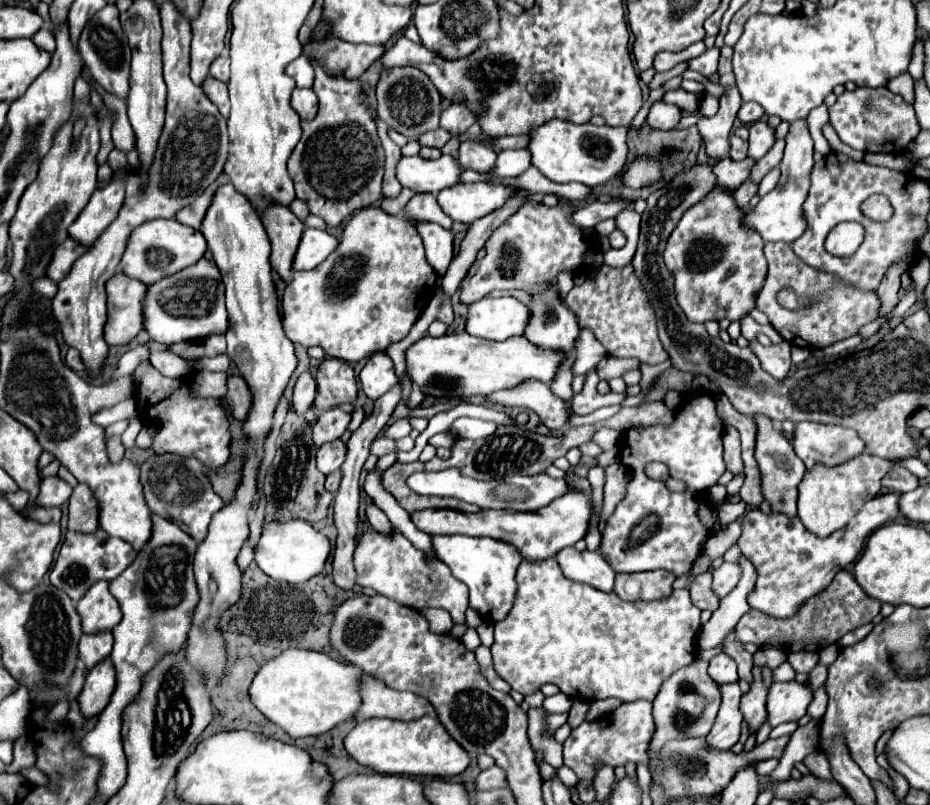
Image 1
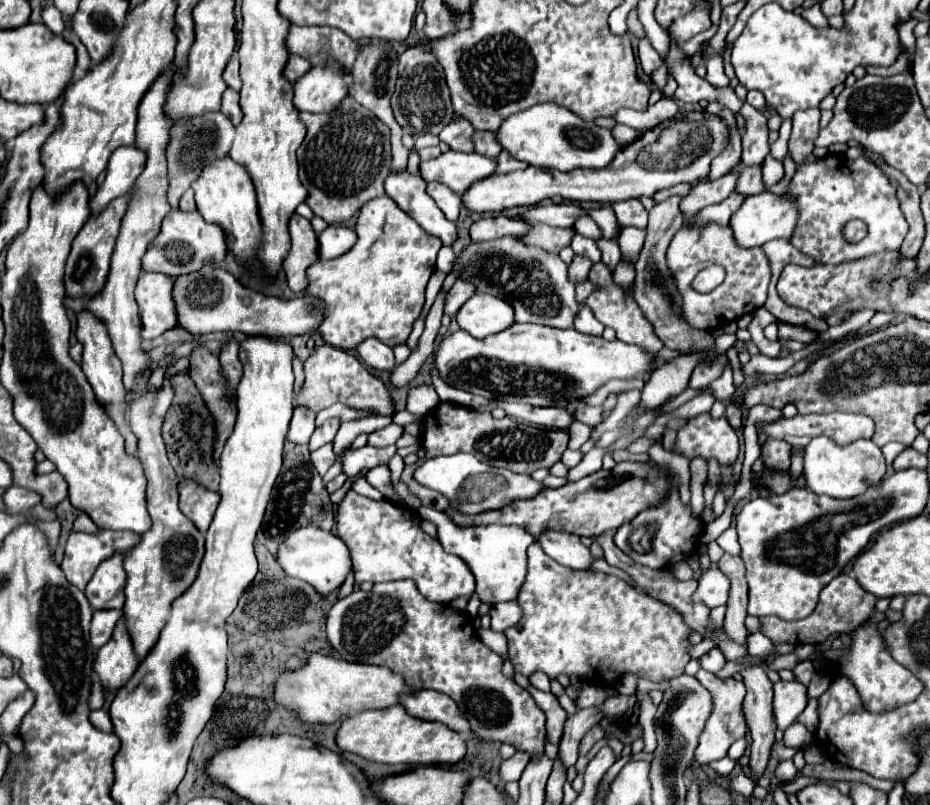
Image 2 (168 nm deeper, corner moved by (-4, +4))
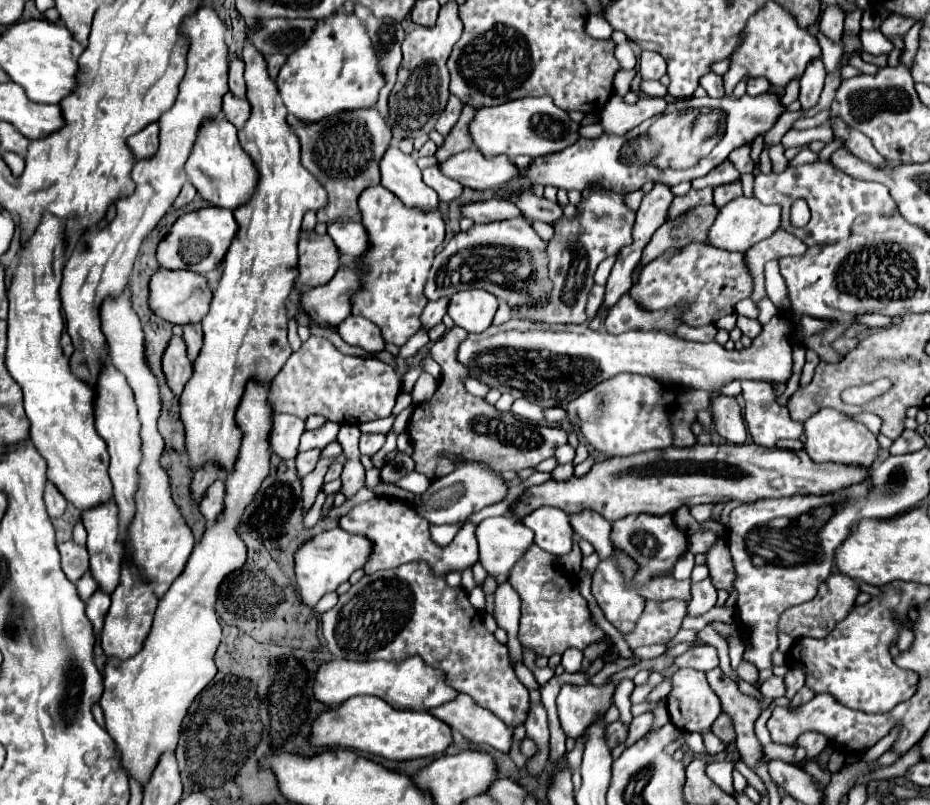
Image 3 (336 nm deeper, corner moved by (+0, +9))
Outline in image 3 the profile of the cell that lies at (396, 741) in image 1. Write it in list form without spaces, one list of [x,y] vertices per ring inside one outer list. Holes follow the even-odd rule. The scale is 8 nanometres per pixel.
[[[354,696],[342,702],[338,708],[328,708],[312,722],[308,736],[312,746],[340,746],[368,754],[382,756],[386,760],[414,760],[424,756],[442,754],[452,742],[452,730],[430,712],[396,710],[376,696]]]

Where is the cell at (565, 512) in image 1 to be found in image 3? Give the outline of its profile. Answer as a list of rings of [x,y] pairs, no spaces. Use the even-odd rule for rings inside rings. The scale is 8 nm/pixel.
[[[694,444],[690,448],[670,446],[634,454],[630,458],[608,458],[604,462],[596,462],[582,478],[572,476],[566,482],[548,480],[540,486],[532,486],[512,508],[518,516],[526,516],[538,506],[558,506],[566,514],[590,508],[614,522],[642,512],[662,516],[676,512],[680,506],[718,504],[730,500],[748,504],[762,498],[784,498],[794,494],[822,496],[864,482],[870,478],[870,470],[872,468],[854,464],[844,466],[838,462],[816,464],[810,460],[806,450],[794,452],[764,448],[758,444]]]

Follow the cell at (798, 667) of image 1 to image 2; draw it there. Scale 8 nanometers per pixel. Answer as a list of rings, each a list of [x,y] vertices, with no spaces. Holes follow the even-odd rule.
[[[802,661],[802,663],[798,663],[798,665],[794,667],[794,675],[796,675],[796,679],[798,679],[800,683],[808,685],[810,679],[812,679],[812,675],[814,675],[812,661]]]

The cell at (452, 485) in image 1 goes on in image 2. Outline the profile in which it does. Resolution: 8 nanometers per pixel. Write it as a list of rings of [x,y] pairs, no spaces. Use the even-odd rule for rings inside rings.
[[[466,453],[426,459],[414,471],[414,479],[420,485],[440,491],[444,497],[448,497],[450,509],[454,509],[454,511],[460,509],[460,513],[468,513],[468,515],[480,513],[480,511],[490,511],[490,509],[500,509],[518,499],[534,499],[534,495],[538,495],[544,489],[542,481],[536,481],[530,475],[490,467],[488,463],[482,463],[482,461],[474,459],[474,455],[466,455]]]

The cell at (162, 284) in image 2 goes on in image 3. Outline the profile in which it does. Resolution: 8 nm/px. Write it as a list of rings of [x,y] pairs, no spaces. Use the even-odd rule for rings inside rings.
[[[158,270],[150,280],[150,306],[160,318],[166,318],[172,324],[192,324],[200,322],[210,308],[212,288],[208,280],[192,270]]]

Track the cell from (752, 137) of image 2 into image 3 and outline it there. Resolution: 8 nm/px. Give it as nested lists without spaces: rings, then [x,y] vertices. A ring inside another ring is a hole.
[[[742,146],[742,148],[734,150],[734,154],[730,154],[728,162],[732,162],[732,166],[740,174],[748,174],[748,172],[754,170],[754,162],[750,160],[750,146]]]

